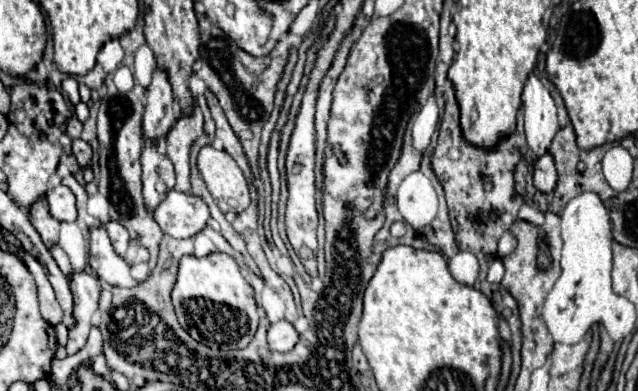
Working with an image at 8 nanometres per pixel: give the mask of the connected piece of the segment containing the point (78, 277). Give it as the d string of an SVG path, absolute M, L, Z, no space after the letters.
M76 272L72 276L70 284L72 296L74 296L74 326L68 330L68 344L66 350L68 354L76 354L80 348L84 348L88 340L88 332L92 328L92 316L98 310L98 298L100 298L100 284L94 274L84 274Z

